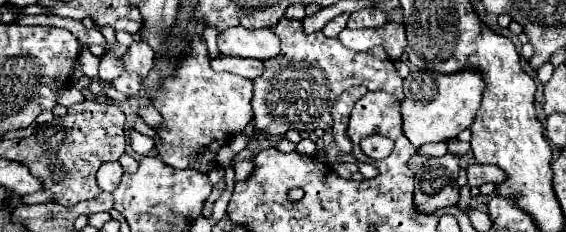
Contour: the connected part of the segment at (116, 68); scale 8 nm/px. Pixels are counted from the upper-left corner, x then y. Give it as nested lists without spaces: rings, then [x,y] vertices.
[[[106,50],[102,56],[100,56],[100,78],[104,82],[112,82],[114,78],[118,78],[120,74],[124,72],[124,66],[122,66],[122,60],[112,52],[112,50]]]

